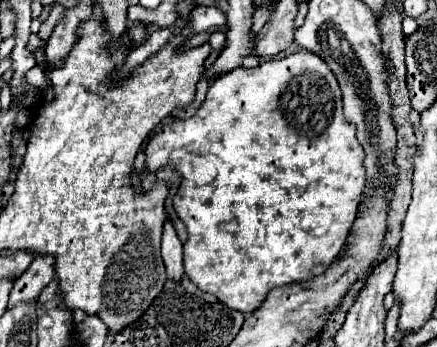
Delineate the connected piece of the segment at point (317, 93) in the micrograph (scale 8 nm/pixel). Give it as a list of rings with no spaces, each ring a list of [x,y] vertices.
[[[306,50],[278,60],[262,62],[256,68],[236,68],[232,72],[218,76],[210,84],[208,96],[198,108],[198,112],[192,118],[174,120],[170,126],[162,128],[162,132],[158,132],[150,140],[144,154],[146,154],[146,168],[142,172],[142,178],[170,164],[176,164],[176,172],[180,172],[182,176],[180,188],[174,196],[174,210],[188,230],[188,240],[184,244],[184,268],[188,278],[202,292],[214,294],[222,304],[238,312],[254,312],[254,308],[258,308],[258,304],[266,298],[266,294],[272,288],[278,288],[282,284],[302,284],[306,280],[312,280],[314,276],[320,276],[328,268],[328,264],[332,264],[332,260],[340,254],[346,236],[350,234],[350,228],[356,220],[358,204],[362,202],[364,150],[356,140],[356,128],[354,124],[346,122],[342,116],[342,96],[334,74],[324,64],[324,60],[320,60],[316,54],[310,54]]]

